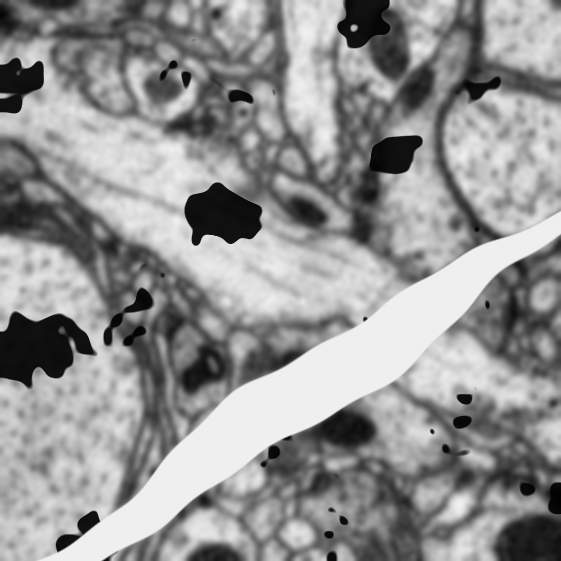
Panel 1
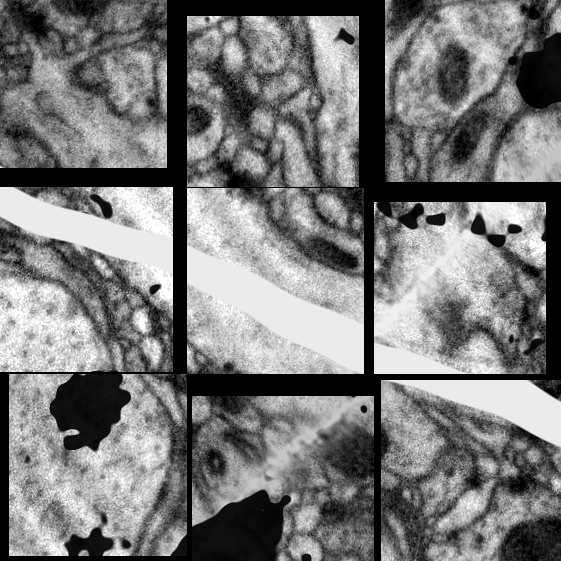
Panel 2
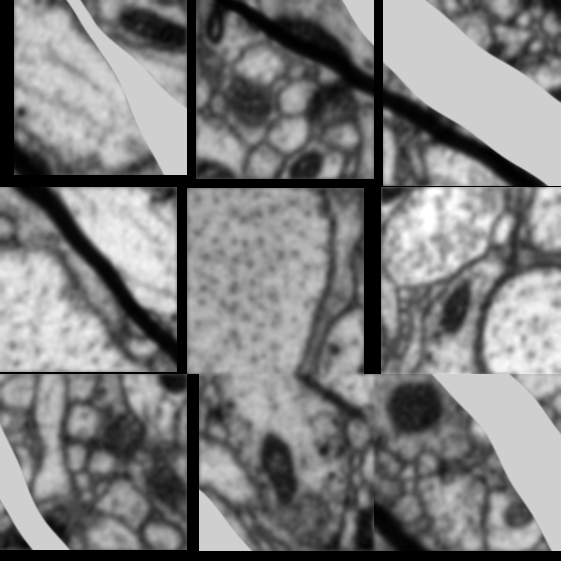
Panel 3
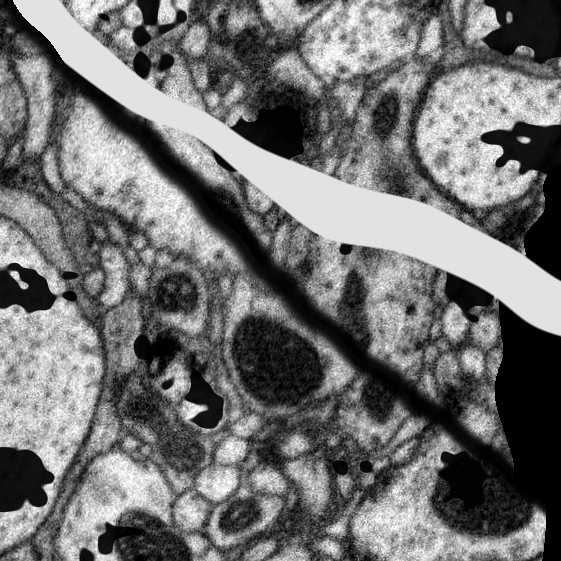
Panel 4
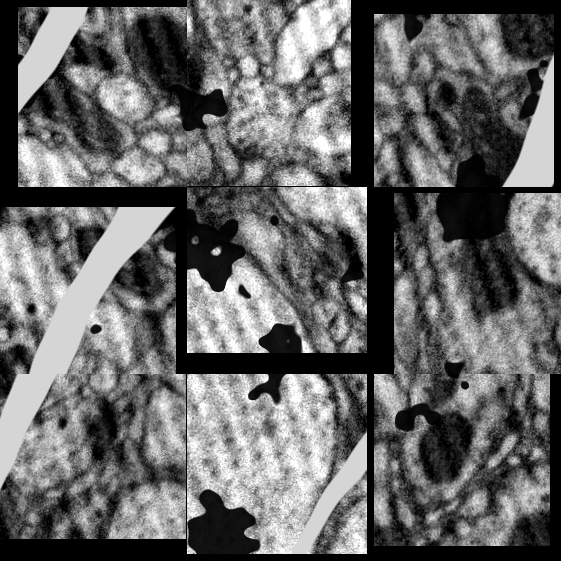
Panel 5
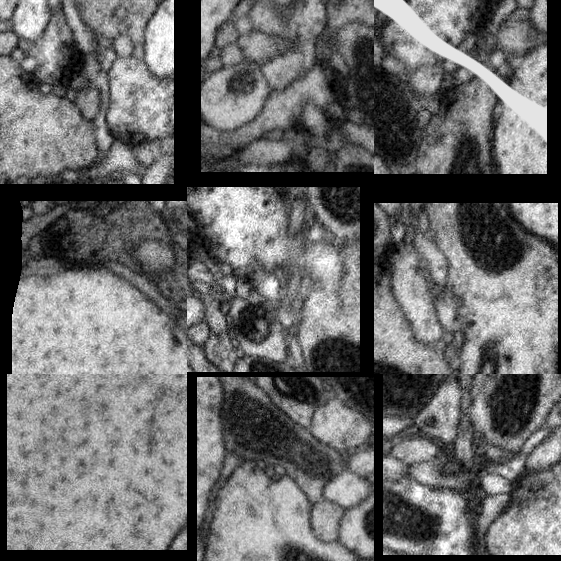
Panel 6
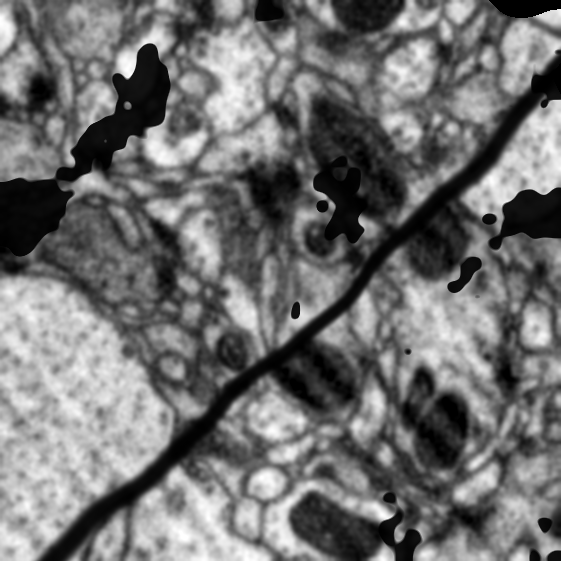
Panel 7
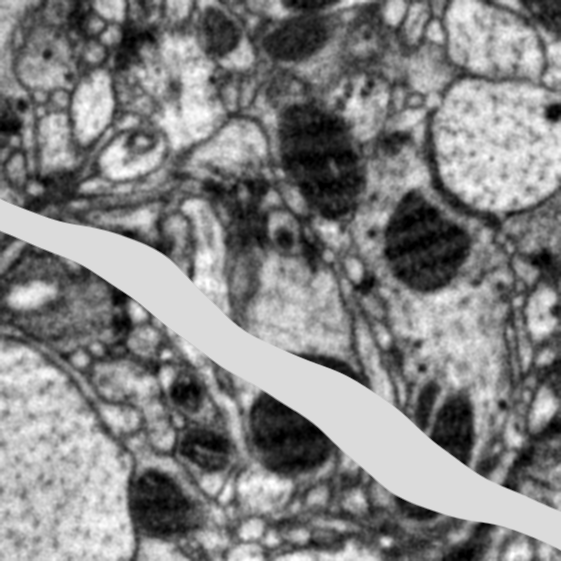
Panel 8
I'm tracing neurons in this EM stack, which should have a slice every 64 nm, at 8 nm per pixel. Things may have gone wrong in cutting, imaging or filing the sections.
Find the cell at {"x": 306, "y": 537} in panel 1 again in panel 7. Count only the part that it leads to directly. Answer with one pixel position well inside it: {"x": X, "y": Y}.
{"x": 267, "y": 484}

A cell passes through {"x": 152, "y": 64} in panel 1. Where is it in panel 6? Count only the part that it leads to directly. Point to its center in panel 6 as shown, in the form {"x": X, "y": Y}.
{"x": 234, "y": 95}

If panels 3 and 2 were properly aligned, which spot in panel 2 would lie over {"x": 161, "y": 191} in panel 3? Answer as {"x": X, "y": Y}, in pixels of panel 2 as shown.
{"x": 205, "y": 182}

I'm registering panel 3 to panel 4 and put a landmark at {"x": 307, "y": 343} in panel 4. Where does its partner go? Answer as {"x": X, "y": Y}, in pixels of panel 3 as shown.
{"x": 332, "y": 34}

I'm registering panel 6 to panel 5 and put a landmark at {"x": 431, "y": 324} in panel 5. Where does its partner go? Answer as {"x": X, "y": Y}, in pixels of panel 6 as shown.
{"x": 437, "y": 280}

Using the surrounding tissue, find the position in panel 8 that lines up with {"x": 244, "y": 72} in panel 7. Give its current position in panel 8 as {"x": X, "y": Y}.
{"x": 196, "y": 89}

